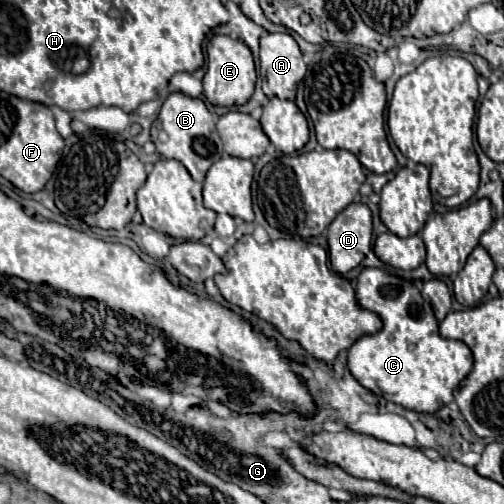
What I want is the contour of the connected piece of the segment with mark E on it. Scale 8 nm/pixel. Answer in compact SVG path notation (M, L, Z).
M216 34L210 38L206 46L206 56L208 56L208 68L202 82L208 102L214 106L228 106L228 108L246 104L248 98L254 94L254 84L256 84L256 70L250 48L242 40Z

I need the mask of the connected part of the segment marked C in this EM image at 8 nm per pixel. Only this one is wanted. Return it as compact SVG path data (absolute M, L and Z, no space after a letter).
M364 268L358 276L358 288L356 298L362 308L376 312L382 318L384 328L372 336L364 336L348 350L348 370L352 376L370 392L376 396L382 396L390 402L396 402L408 410L420 412L420 414L434 414L442 406L450 404L454 400L454 390L460 386L460 382L470 374L474 356L470 348L464 342L442 338L438 332L438 322L434 318L434 312L430 310L430 304L422 298L420 290L398 276L388 274L386 270L376 268Z

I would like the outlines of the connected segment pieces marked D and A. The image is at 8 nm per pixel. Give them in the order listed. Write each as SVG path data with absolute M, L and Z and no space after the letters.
M362 202L346 206L328 226L328 252L332 270L346 274L356 268L372 246L372 216Z
M264 34L260 38L262 90L280 100L294 100L306 64L296 40L290 34Z

